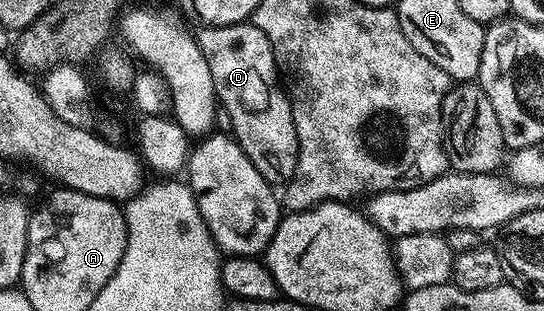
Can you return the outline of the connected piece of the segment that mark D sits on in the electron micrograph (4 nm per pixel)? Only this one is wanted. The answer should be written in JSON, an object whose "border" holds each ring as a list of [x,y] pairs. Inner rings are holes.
{"border":[[[250,20],[224,27],[201,25],[195,29],[194,37],[207,59],[219,105],[230,116],[234,139],[272,186],[287,183],[298,165],[299,139],[296,138],[289,95],[280,81],[271,40]]]}

